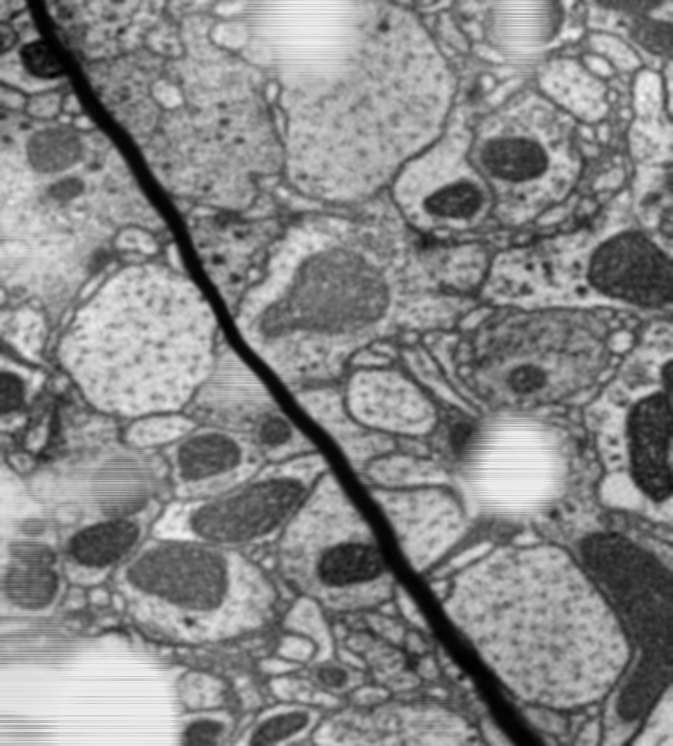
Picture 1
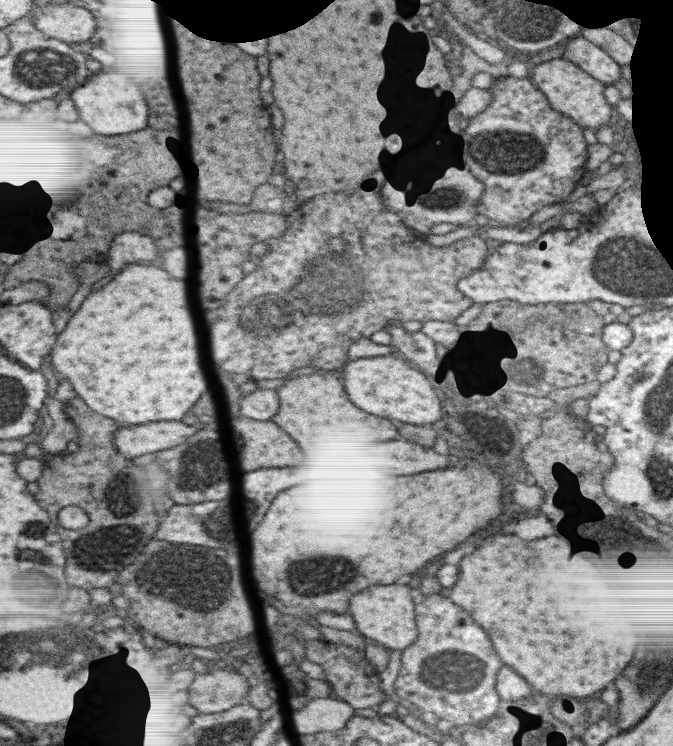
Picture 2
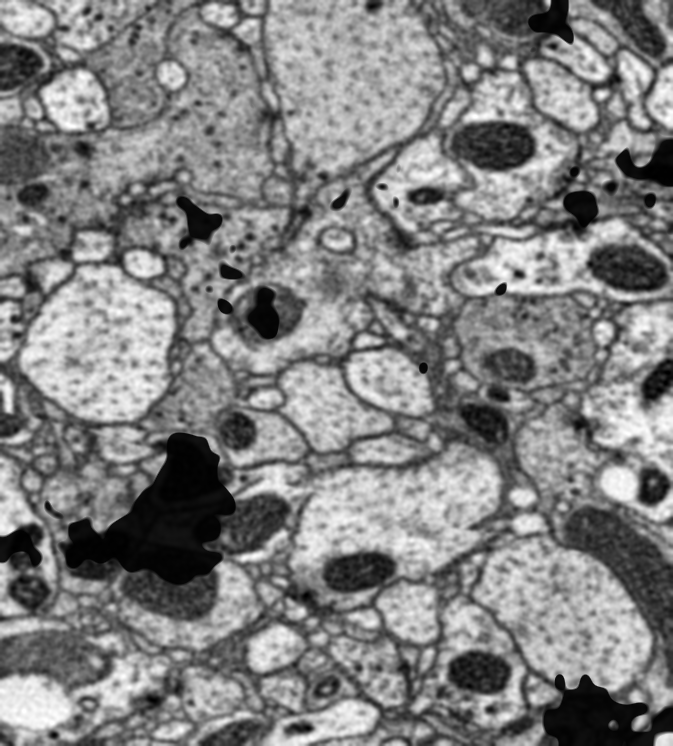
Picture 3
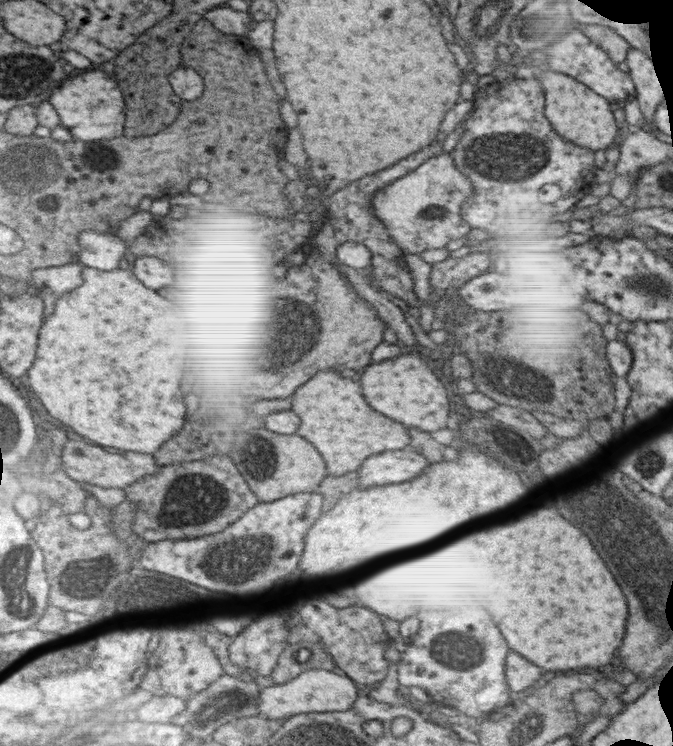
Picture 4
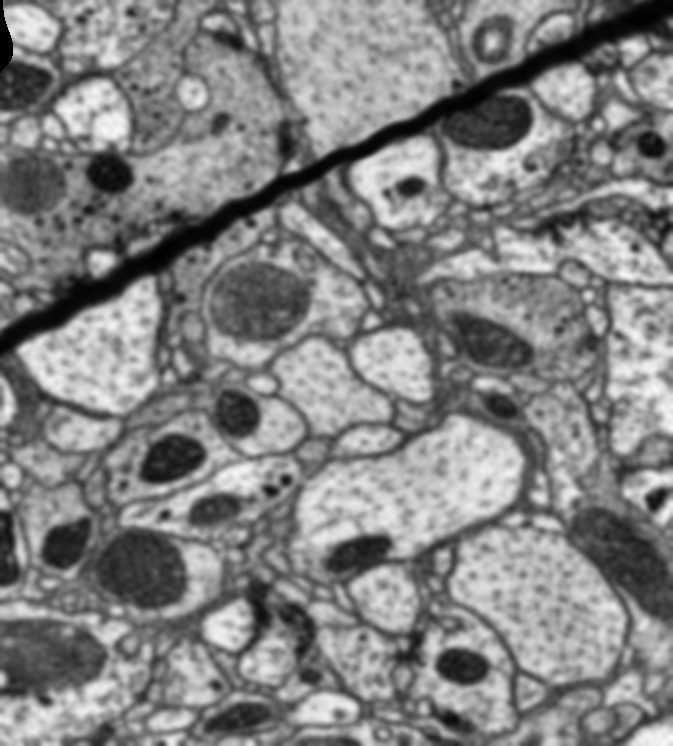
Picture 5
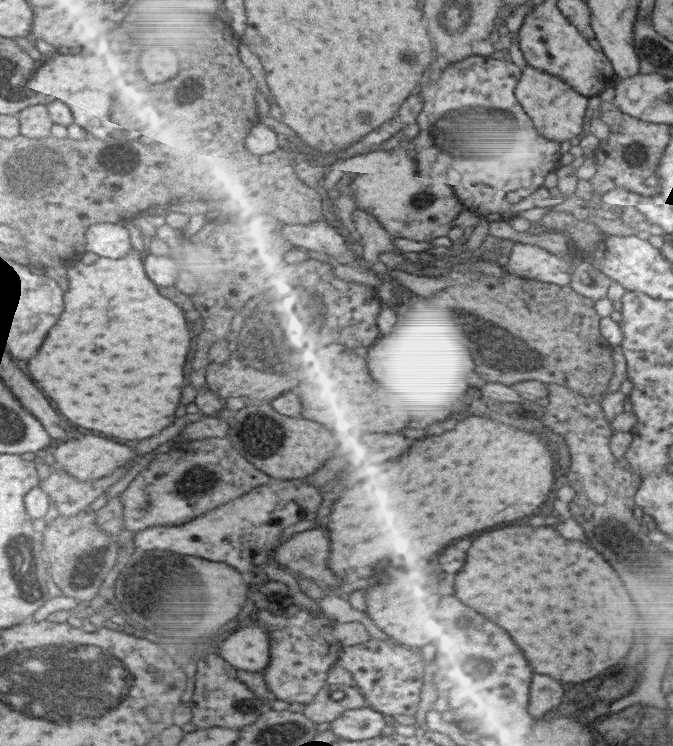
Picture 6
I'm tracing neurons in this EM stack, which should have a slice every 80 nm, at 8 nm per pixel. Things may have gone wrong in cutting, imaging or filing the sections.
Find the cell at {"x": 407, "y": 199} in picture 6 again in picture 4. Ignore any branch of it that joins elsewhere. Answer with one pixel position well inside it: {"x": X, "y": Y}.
{"x": 422, "y": 212}

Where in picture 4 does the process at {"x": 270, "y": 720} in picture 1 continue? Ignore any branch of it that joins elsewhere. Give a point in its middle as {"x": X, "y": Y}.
{"x": 319, "y": 691}

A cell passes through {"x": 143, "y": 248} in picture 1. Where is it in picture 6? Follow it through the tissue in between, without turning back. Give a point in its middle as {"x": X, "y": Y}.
{"x": 104, "y": 240}

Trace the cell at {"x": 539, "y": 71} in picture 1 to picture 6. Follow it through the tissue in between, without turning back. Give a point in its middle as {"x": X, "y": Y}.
{"x": 556, "y": 113}

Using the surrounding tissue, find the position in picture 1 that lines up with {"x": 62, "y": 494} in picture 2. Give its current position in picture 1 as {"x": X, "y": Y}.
{"x": 56, "y": 491}

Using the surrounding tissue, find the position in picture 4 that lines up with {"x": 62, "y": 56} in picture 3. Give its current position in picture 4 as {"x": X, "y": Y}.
{"x": 79, "y": 66}

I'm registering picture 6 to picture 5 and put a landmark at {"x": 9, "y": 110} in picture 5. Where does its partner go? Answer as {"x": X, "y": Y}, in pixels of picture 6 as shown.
{"x": 21, "y": 102}

